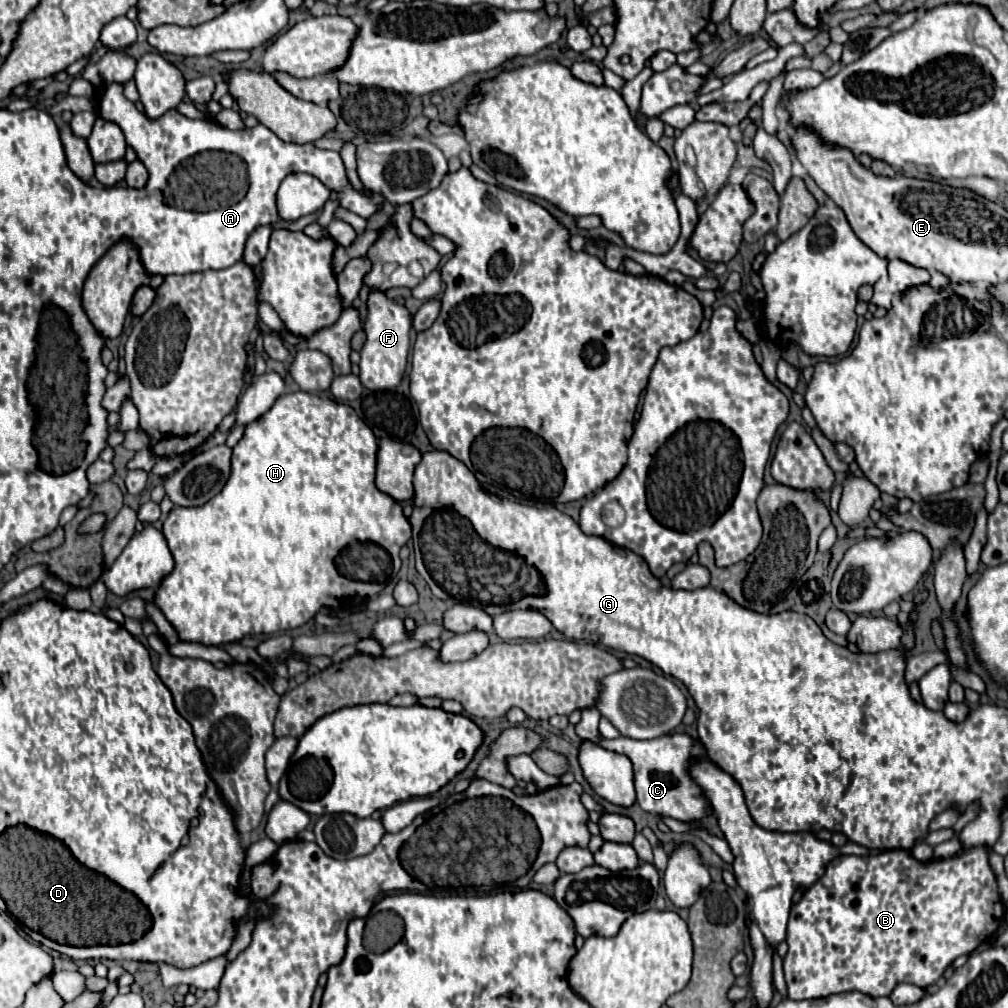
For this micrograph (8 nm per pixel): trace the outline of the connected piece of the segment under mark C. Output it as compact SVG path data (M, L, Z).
M585 710L581 722L575 726L575 732L579 738L595 742L599 746L605 746L613 752L623 754L633 762L633 772L635 772L635 790L637 790L637 802L645 812L653 812L659 816L669 816L681 822L691 822L699 820L707 814L709 804L705 796L701 794L701 788L689 778L687 766L695 758L701 758L701 750L697 744L685 736L685 734L673 734L673 736L661 736L653 740L633 740L619 736L617 740L605 740L601 738L597 730L599 722L599 712L597 710Z

